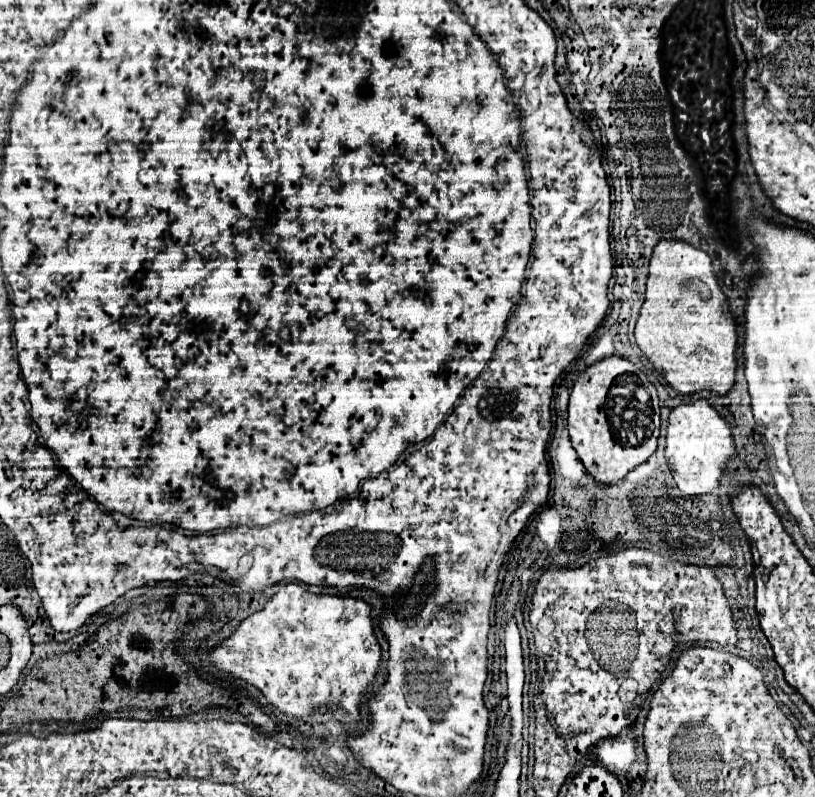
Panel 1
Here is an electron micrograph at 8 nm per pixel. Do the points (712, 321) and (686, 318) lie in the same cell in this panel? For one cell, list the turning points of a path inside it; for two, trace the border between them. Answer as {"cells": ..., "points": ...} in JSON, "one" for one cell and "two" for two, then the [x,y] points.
{"cells":"one","points":[[701,320]]}

